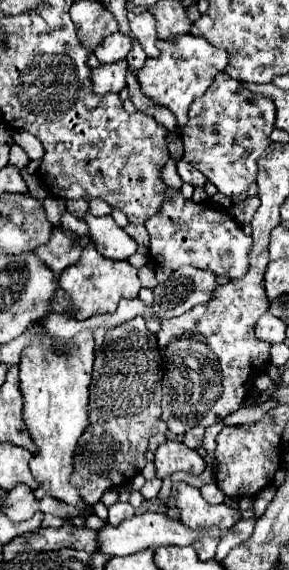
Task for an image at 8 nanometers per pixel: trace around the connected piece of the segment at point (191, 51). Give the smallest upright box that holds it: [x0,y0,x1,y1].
[138,33,228,129]

